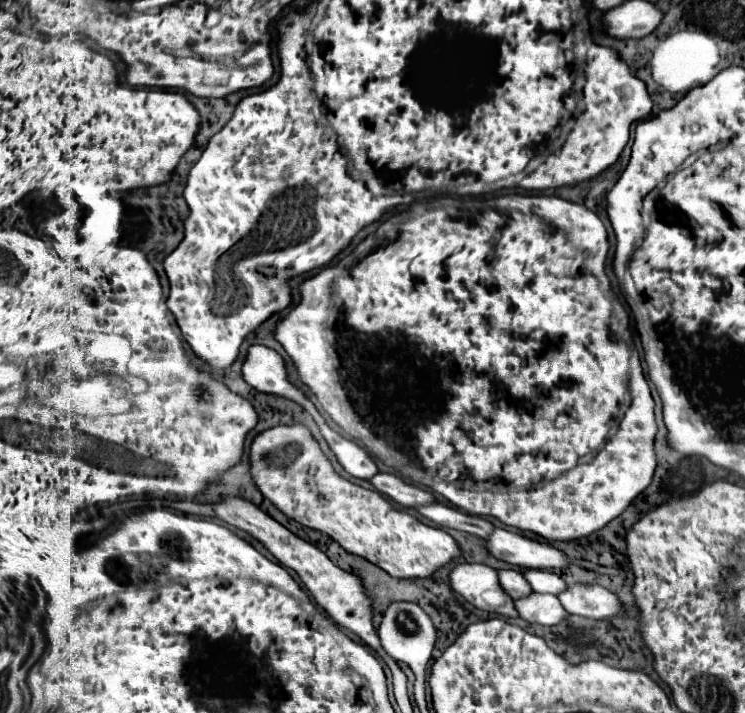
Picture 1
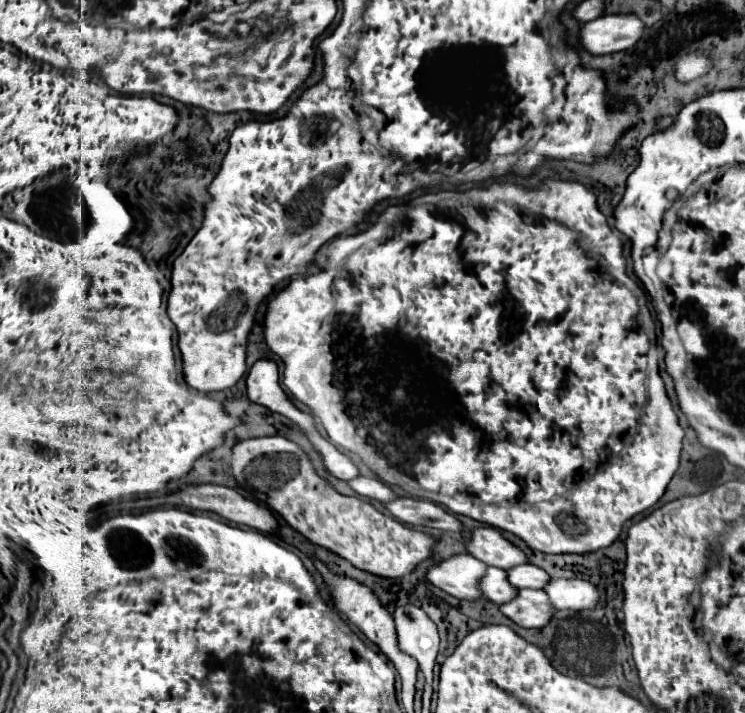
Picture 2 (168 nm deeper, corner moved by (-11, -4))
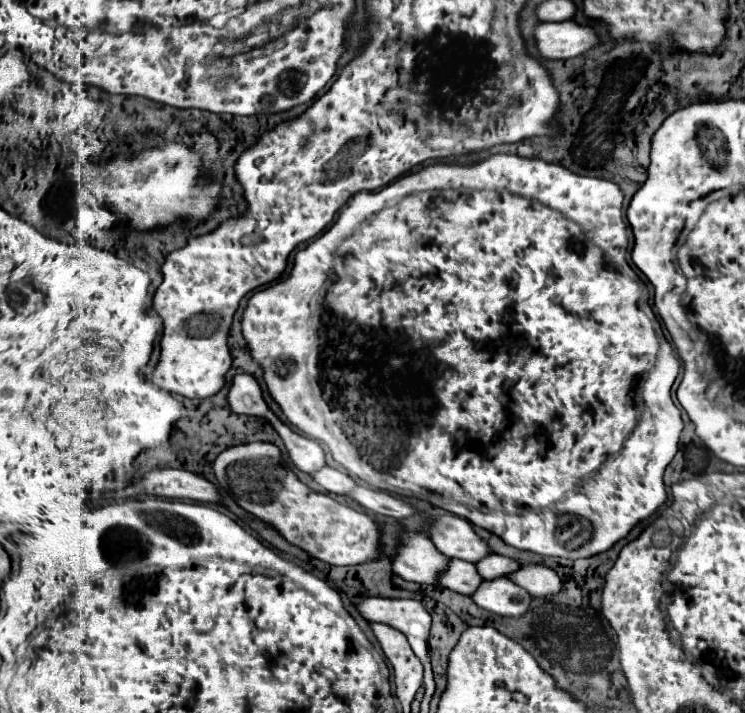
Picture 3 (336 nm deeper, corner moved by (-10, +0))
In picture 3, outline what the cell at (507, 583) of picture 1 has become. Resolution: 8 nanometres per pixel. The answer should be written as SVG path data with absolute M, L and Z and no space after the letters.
M451 560L451 568L441 576L439 584L445 588L451 588L459 594L475 594L479 584L483 582L483 576L479 574L477 566L465 560Z

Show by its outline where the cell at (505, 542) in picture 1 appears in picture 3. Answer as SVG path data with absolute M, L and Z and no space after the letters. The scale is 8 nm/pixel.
M431 516L429 534L439 552L451 558L479 562L481 558L493 554L487 542L475 534L473 526L459 516Z

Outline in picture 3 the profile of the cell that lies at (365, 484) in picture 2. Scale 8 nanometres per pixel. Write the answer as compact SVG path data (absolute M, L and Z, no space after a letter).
M329 466L323 468L323 470L319 470L319 472L315 472L313 478L315 478L317 484L321 484L325 490L329 490L333 494L347 494L349 490L353 490L353 488L359 486L349 474L339 472L335 468L329 468Z

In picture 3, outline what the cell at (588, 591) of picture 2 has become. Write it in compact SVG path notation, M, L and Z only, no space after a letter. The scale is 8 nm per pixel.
M529 564L529 566L523 566L523 572L515 572L515 576L509 576L509 578L515 580L515 584L519 584L521 588L527 588L531 596L539 596L539 598L555 596L565 590L563 580L557 576L555 570L547 566Z

